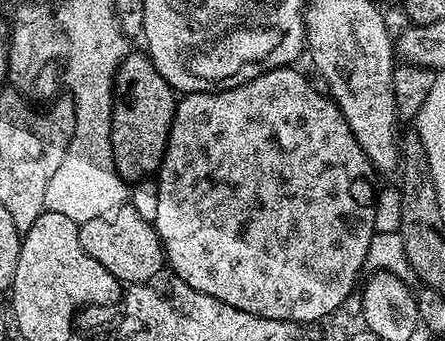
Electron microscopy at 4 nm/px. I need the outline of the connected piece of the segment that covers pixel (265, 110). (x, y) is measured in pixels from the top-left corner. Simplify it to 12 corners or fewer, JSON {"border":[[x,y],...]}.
{"border":[[298,68],[174,108],[154,230],[187,291],[329,319],[376,174]]}

